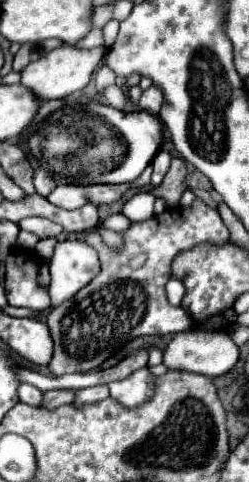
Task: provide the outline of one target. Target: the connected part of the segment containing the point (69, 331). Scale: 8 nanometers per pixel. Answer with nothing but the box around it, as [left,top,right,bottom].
[46,199,230,377]

